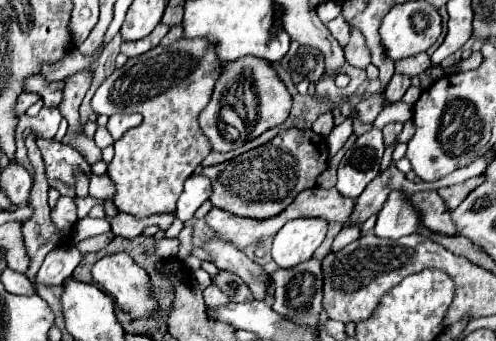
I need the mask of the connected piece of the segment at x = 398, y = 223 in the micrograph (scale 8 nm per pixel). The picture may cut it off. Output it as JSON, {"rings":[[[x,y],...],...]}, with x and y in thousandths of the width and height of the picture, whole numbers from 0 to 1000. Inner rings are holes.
{"rings":[[[792,560],[776,589],[772,613],[760,630],[756,689],[776,701],[804,701],[813,689],[829,689],[845,660],[841,619],[825,601],[821,572],[813,560]]]}

